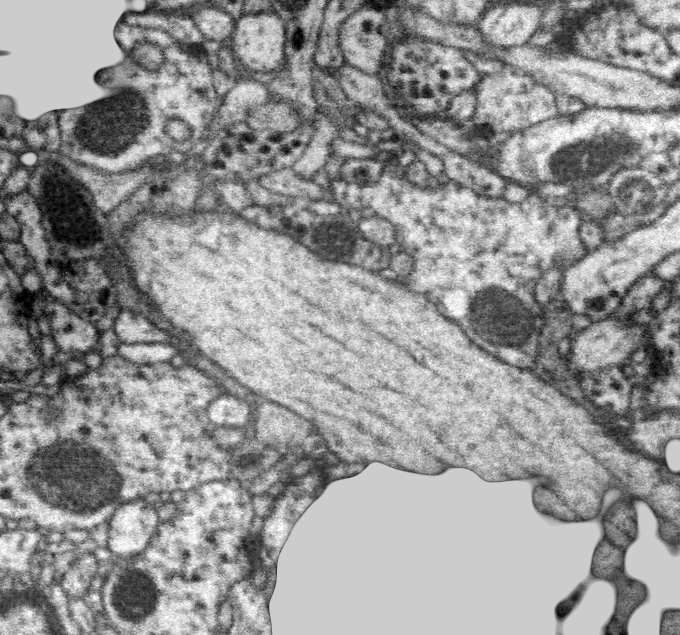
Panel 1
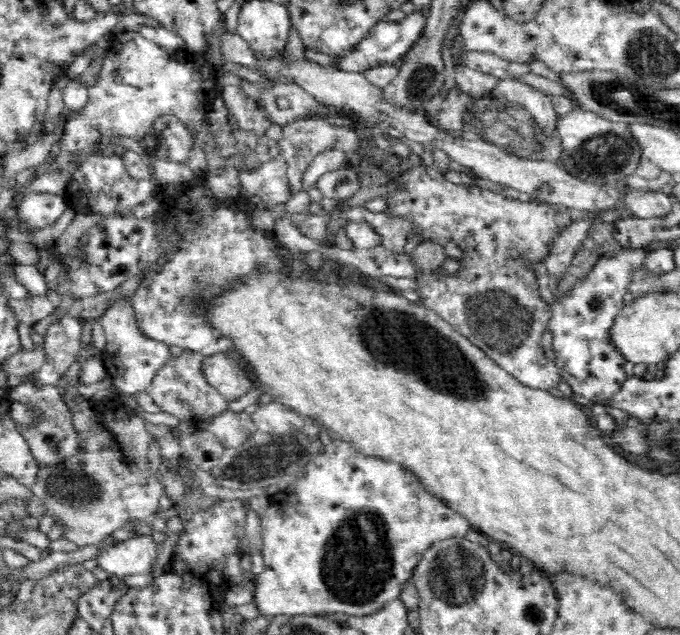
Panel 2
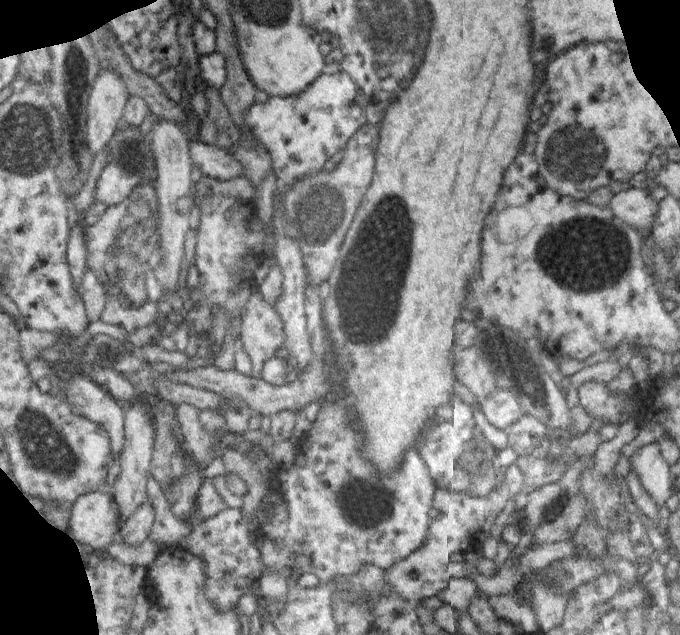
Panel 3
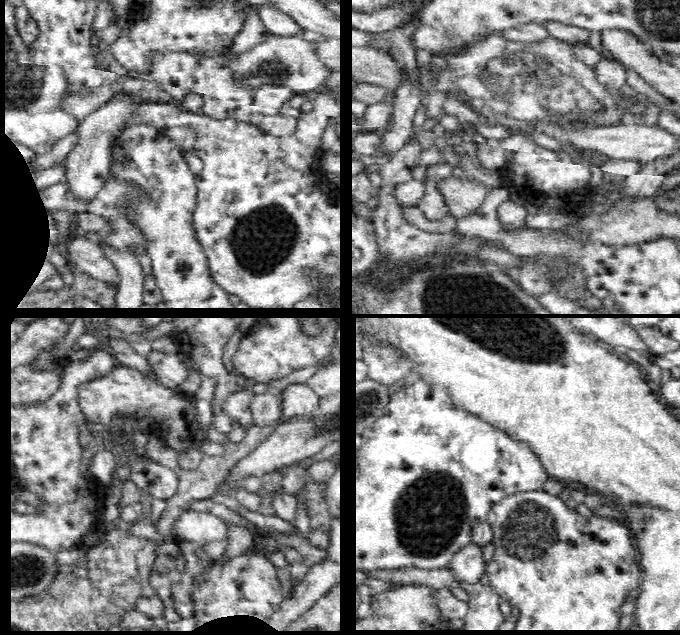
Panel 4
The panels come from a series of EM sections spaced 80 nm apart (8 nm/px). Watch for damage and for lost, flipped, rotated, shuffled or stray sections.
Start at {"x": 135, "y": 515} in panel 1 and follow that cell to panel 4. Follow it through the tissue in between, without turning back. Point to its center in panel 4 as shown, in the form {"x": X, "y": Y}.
{"x": 197, "y": 527}

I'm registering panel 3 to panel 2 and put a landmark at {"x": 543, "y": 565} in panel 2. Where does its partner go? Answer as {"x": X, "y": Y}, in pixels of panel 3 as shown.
{"x": 542, "y": 75}

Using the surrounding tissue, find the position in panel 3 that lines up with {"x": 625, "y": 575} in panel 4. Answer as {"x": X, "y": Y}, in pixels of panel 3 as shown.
{"x": 592, "y": 49}

